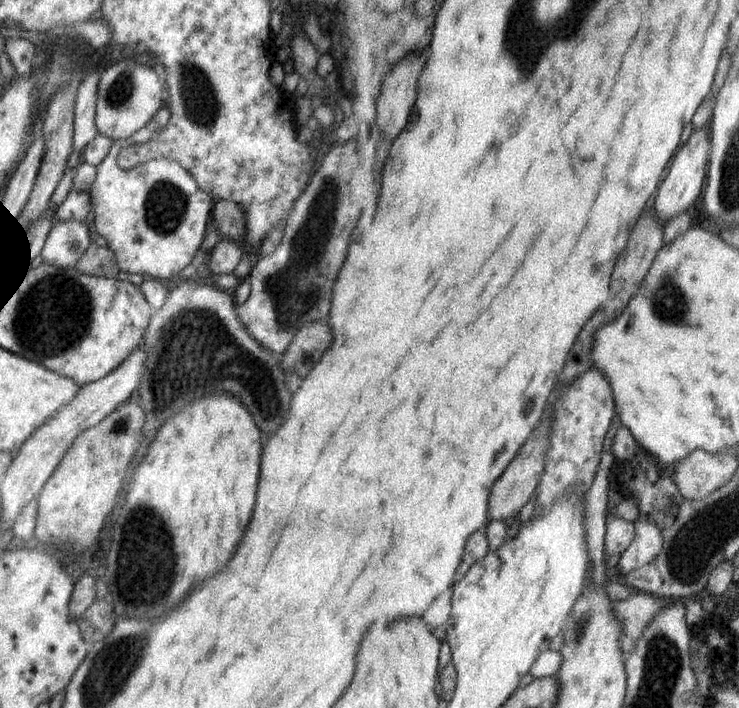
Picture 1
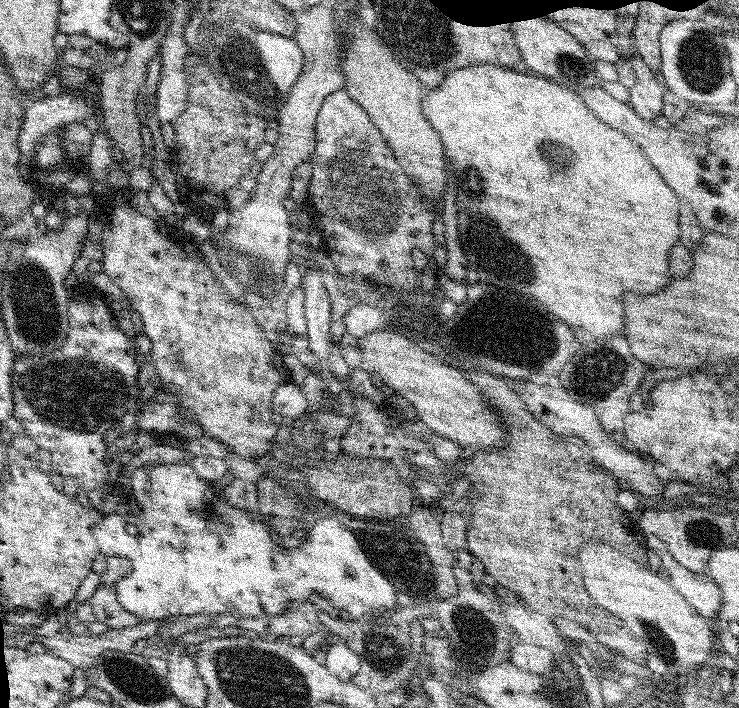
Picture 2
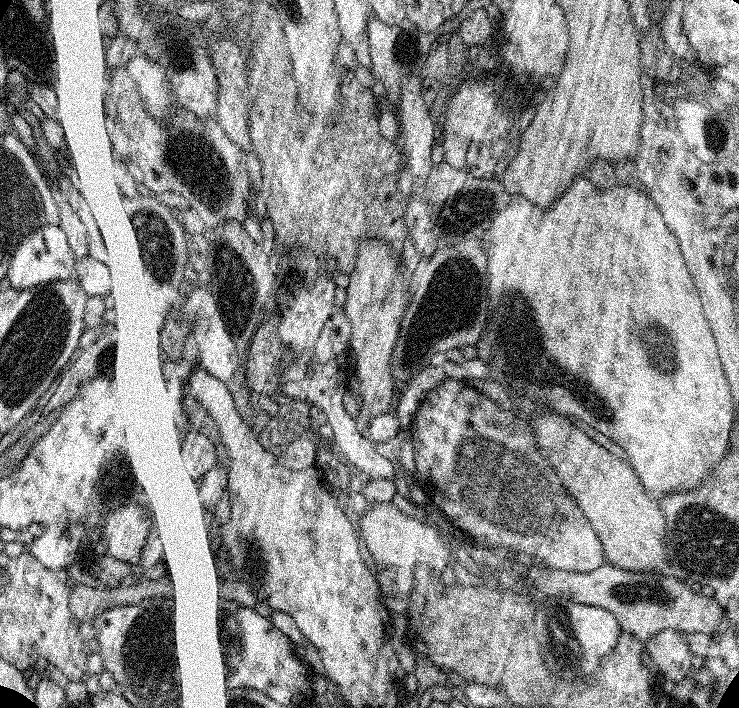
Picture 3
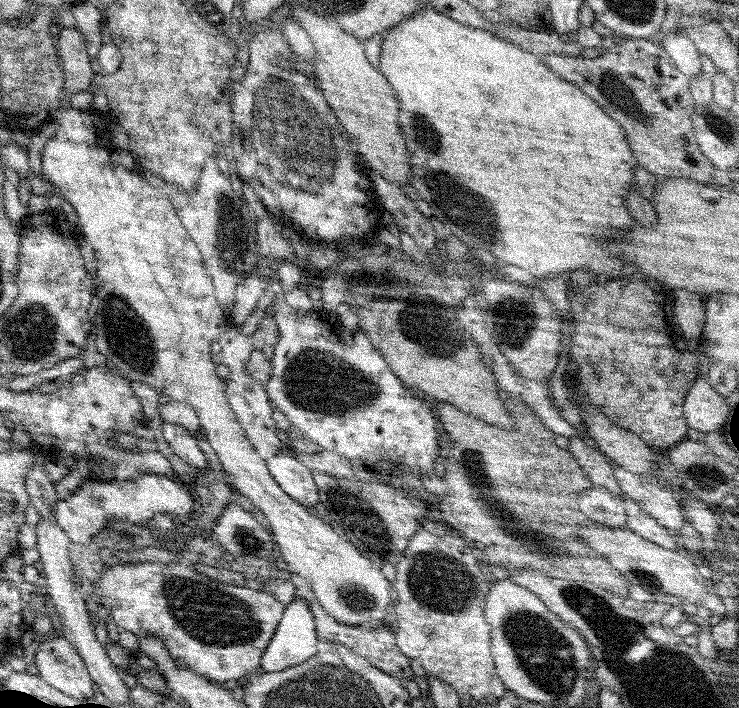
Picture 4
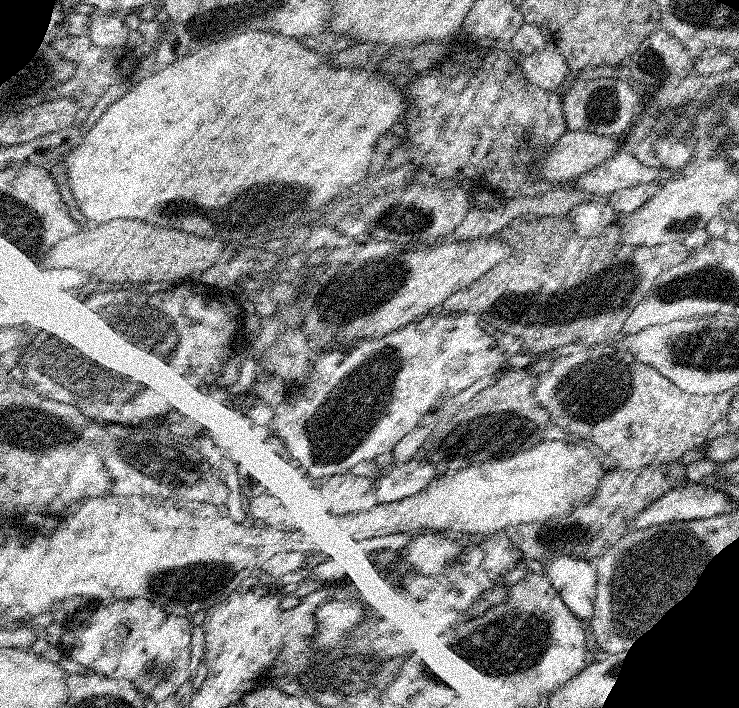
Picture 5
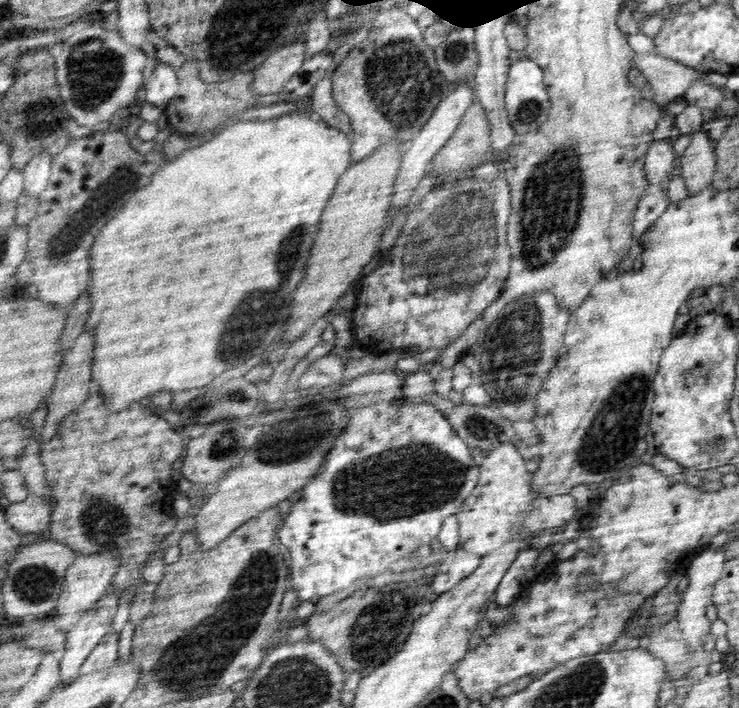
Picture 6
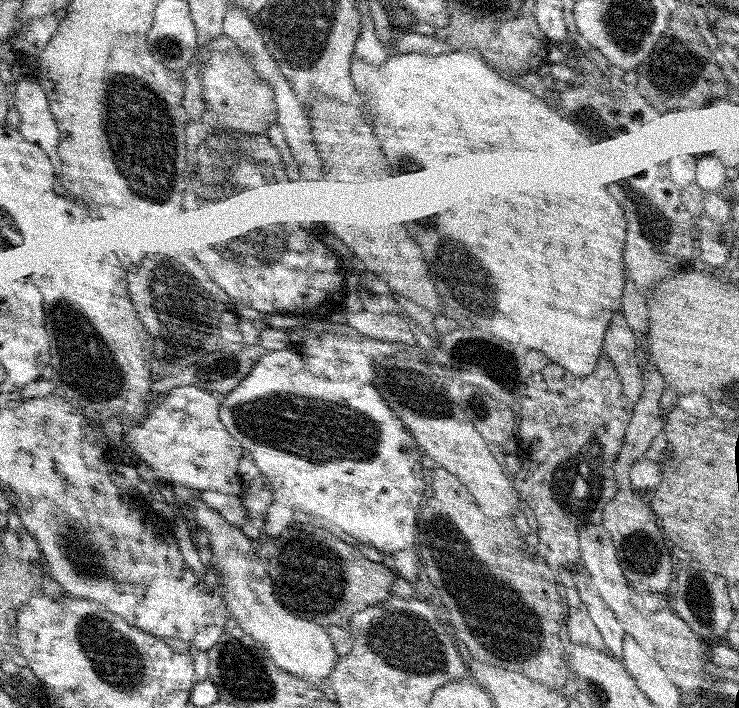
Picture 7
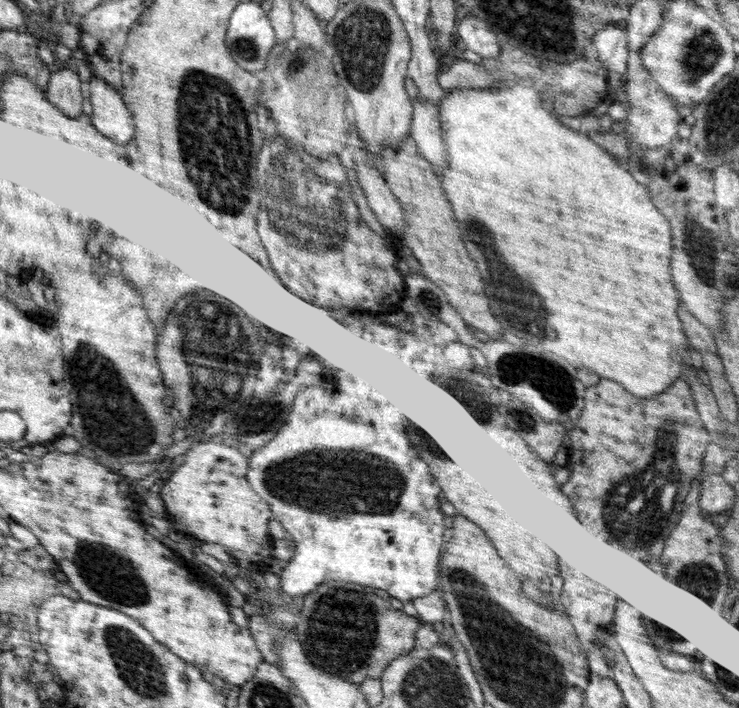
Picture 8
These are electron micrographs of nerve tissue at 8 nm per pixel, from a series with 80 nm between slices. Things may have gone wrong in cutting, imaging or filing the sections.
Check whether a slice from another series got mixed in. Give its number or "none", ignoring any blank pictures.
1

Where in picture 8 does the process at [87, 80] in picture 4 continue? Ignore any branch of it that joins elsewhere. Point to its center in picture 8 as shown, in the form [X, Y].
[64, 91]

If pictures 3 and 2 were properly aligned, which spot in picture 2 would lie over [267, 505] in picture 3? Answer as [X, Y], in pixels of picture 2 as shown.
[232, 412]

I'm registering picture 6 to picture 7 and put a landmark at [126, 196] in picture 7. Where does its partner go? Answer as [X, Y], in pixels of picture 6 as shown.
[566, 268]

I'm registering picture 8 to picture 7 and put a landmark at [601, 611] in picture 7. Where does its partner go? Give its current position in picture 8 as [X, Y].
[622, 666]

